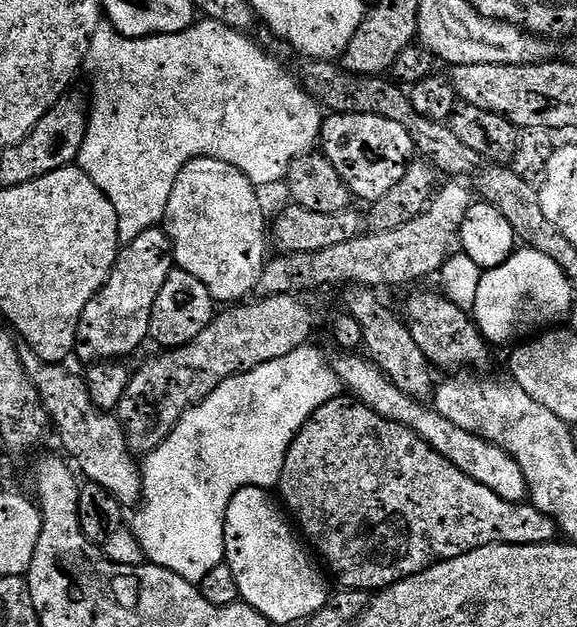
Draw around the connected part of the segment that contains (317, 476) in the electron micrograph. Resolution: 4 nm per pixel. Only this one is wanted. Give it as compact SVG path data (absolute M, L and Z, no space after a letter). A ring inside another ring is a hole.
M339 394L335 400L330 400L324 406L320 406L312 413L310 421L298 432L298 437L292 442L292 446L288 450L288 458L284 462L284 470L280 477L281 488L283 500L281 503L285 505L288 512L288 507L290 507L291 513L289 512L289 515L293 517L296 524L296 519L298 519L299 525L297 524L297 527L301 529L304 536L304 531L306 531L307 537L305 536L305 539L312 545L313 551L319 557L322 555L330 563L330 568L338 575L338 580L342 583L339 585L343 589L371 590L370 588L374 588L373 590L381 590L395 584L397 580L406 580L418 572L423 572L426 568L431 568L440 560L451 560L460 554L476 550L480 546L488 546L489 544L548 544L560 532L555 517L546 515L530 502L509 504L504 498L500 498L500 494L488 490L488 486L476 482L468 474L460 471L448 457L437 452L412 427L398 424L394 420L385 420L379 412L373 412L369 406L346 394Z

